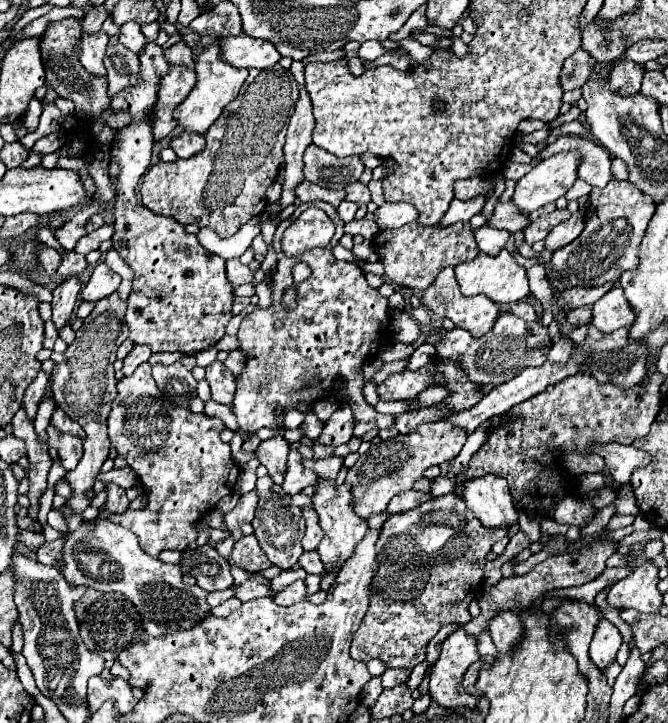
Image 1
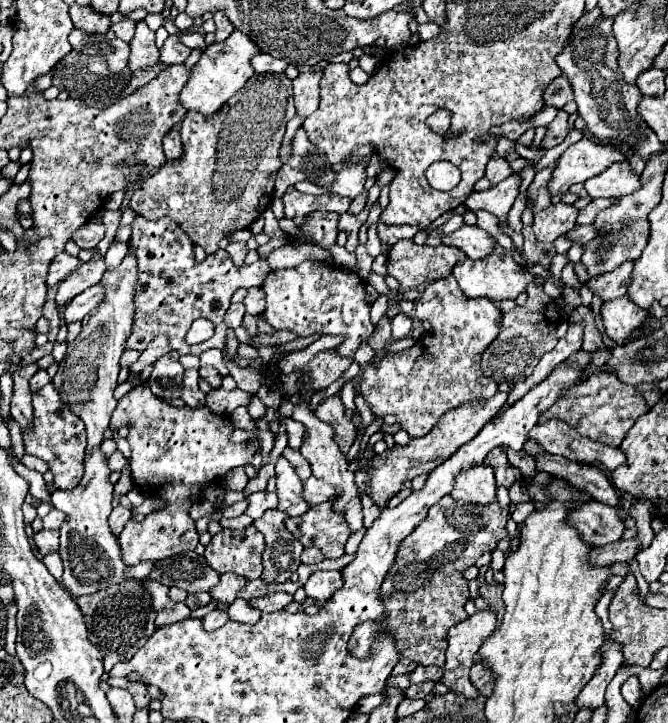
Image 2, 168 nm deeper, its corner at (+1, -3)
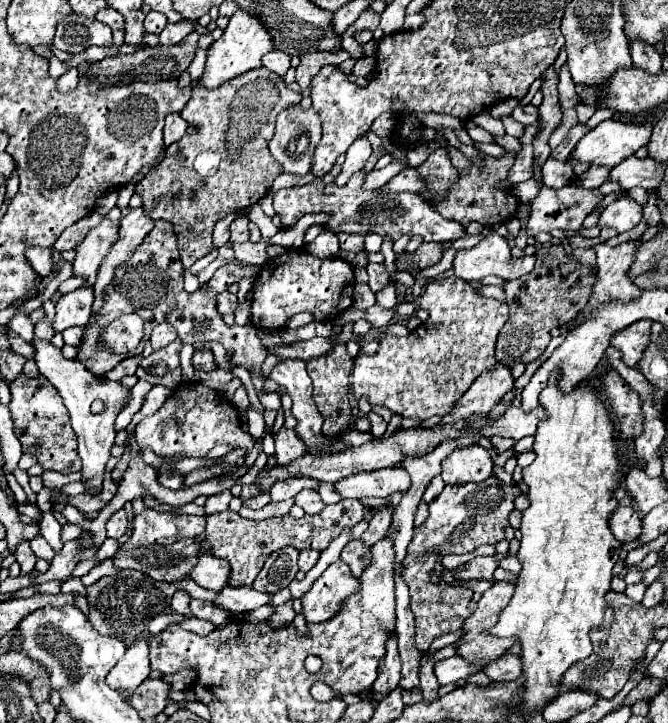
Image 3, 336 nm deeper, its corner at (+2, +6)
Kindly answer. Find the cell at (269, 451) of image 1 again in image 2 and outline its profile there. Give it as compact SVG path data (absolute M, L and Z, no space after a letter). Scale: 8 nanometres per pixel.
M282 457L276 465L276 491L280 497L278 509L290 517L300 517L310 509L310 503L302 497L302 481L292 473L292 467Z

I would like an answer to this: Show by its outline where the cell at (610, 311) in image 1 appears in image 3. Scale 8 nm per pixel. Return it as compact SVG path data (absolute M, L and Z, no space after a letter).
M639 320L639 324L631 324L631 328L623 328L623 332L611 336L611 346L619 348L623 354L623 362L635 368L645 346L649 344L649 334L651 320Z

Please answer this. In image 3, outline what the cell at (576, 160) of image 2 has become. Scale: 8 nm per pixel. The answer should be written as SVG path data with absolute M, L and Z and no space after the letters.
M605 120L589 130L571 152L571 158L589 166L615 166L635 154L651 138L651 124L625 124Z

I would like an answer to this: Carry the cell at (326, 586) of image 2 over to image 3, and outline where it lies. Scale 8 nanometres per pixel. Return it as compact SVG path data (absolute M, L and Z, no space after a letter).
M333 562L303 594L303 614L307 622L329 620L341 606L341 602L359 590L359 582L351 576L345 562Z

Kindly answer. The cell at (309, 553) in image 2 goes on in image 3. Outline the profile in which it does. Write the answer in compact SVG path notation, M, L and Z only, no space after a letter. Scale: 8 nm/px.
M301 550L299 552L299 568L303 572L309 572L319 560L319 552L317 550Z

